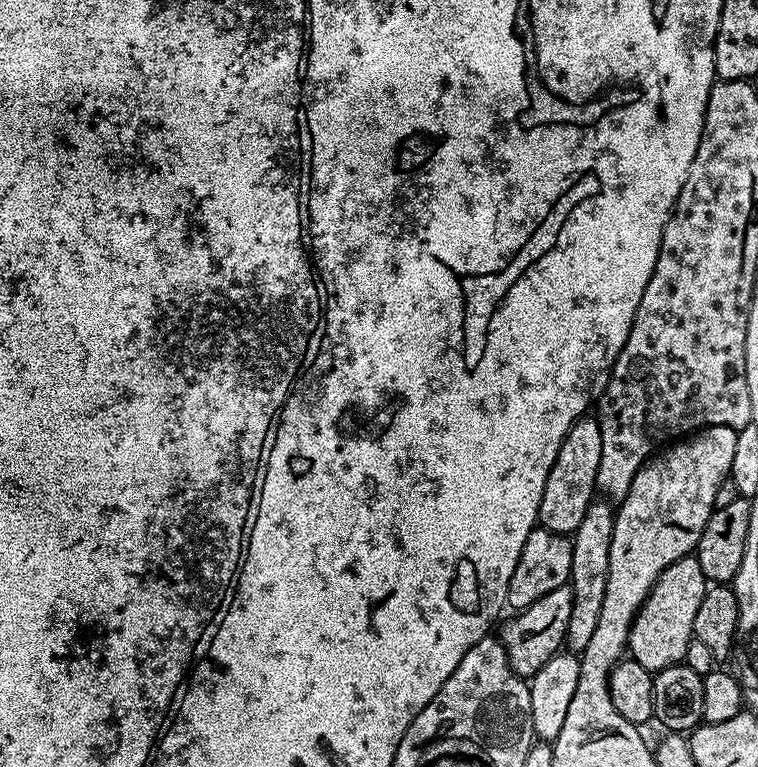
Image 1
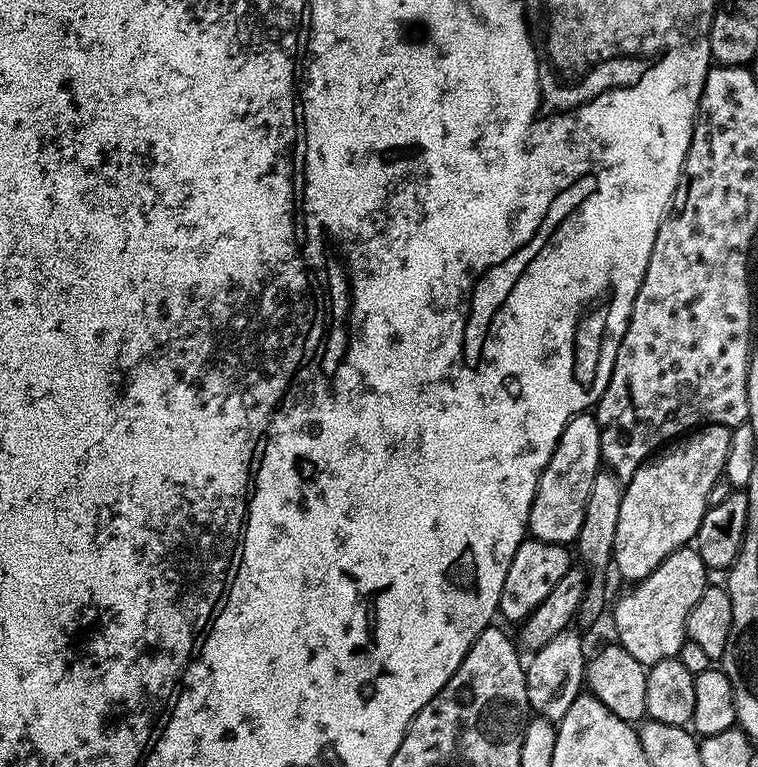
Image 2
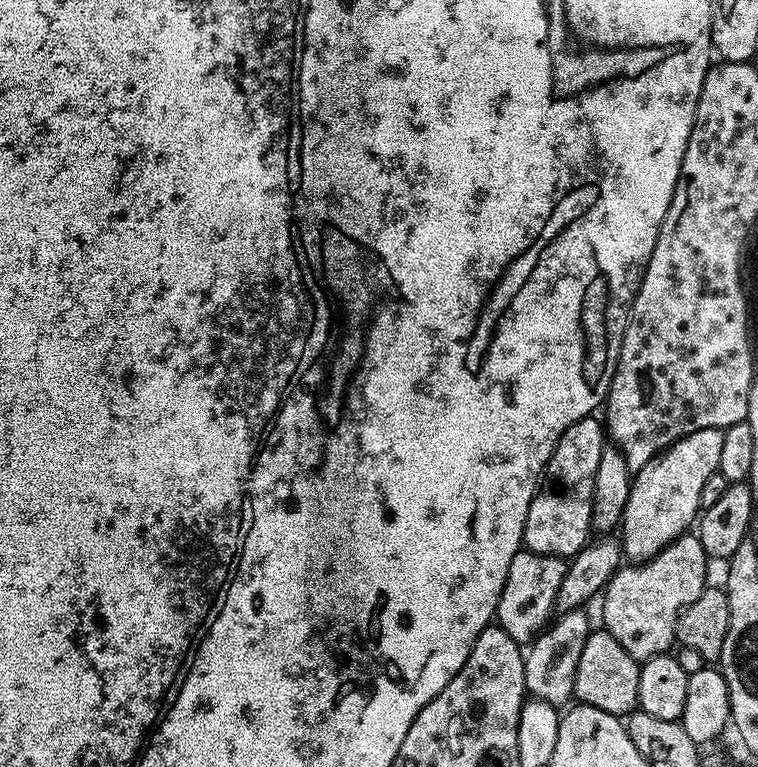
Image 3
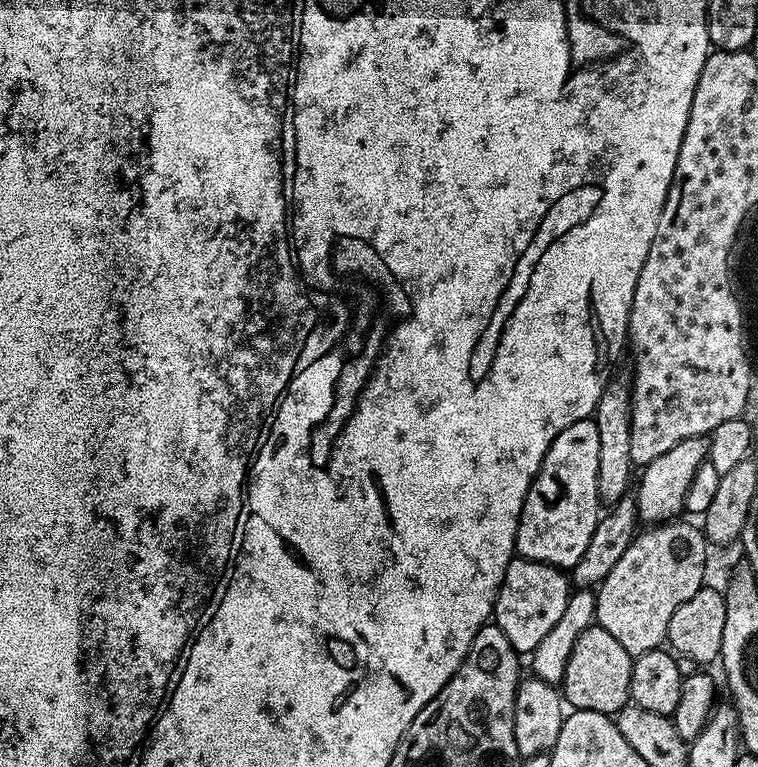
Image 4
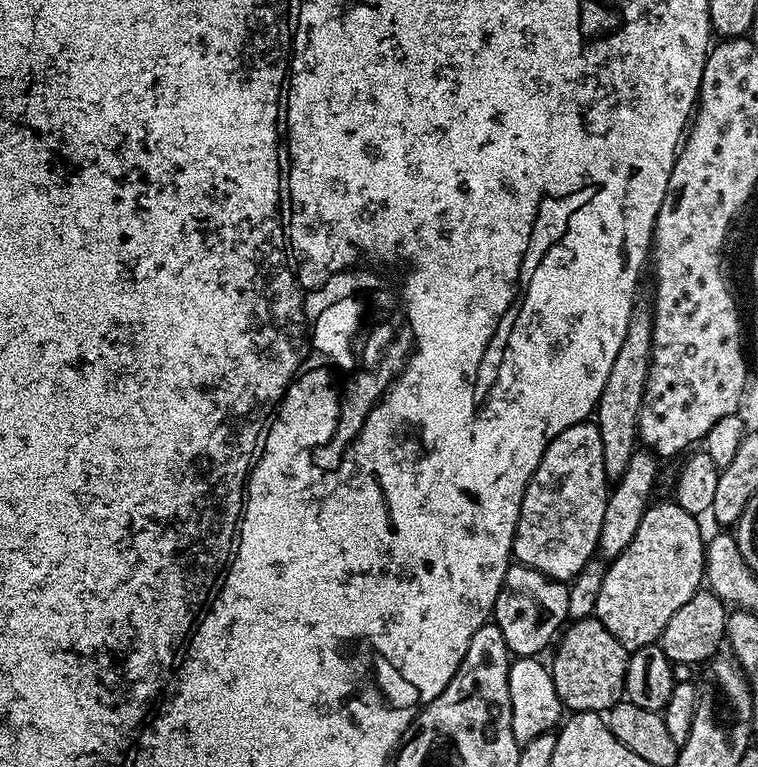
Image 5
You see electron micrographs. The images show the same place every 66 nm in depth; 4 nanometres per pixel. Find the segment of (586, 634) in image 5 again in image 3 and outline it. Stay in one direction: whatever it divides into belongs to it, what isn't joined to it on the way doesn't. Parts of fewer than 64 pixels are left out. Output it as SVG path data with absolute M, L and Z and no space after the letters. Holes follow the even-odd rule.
M592 630L582 648L577 674L574 675L573 697L581 704L589 704L598 710L606 710L606 714L624 718L638 705L638 674L640 673L641 661L631 656L618 638L614 638L606 630L599 631Z

